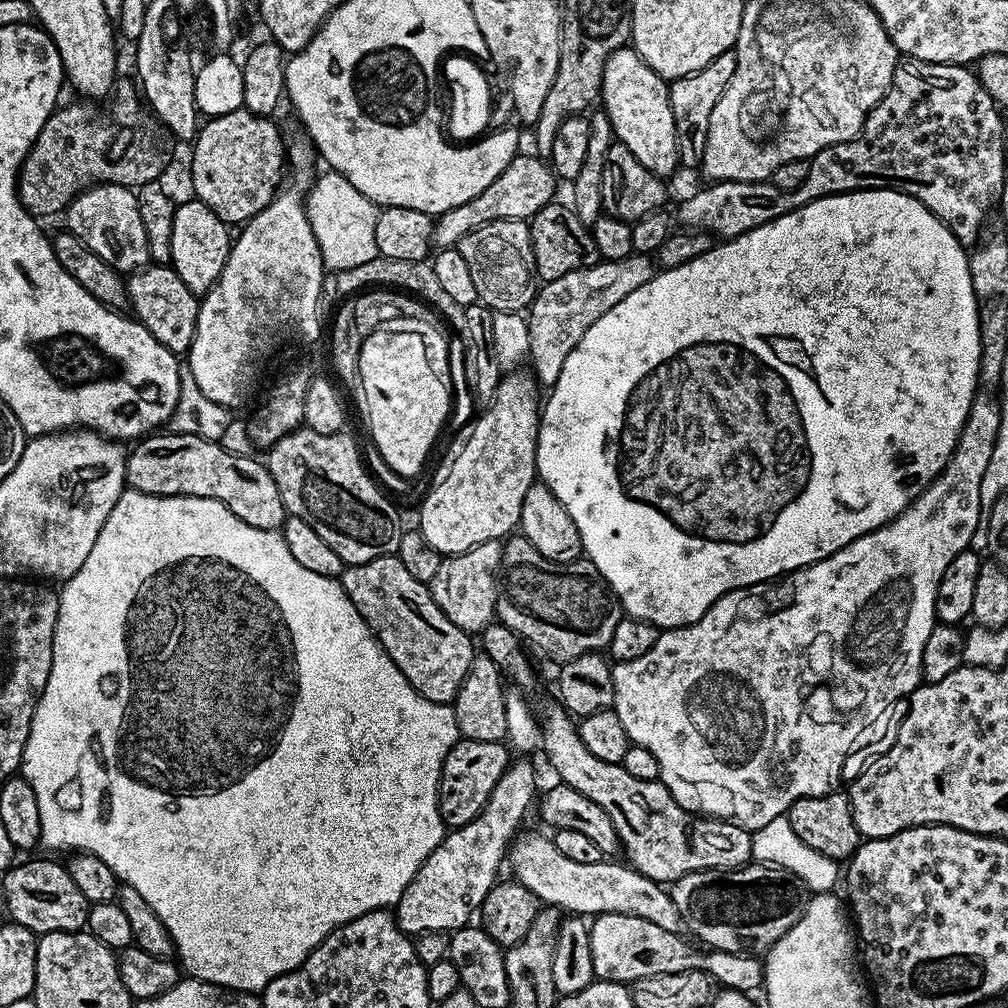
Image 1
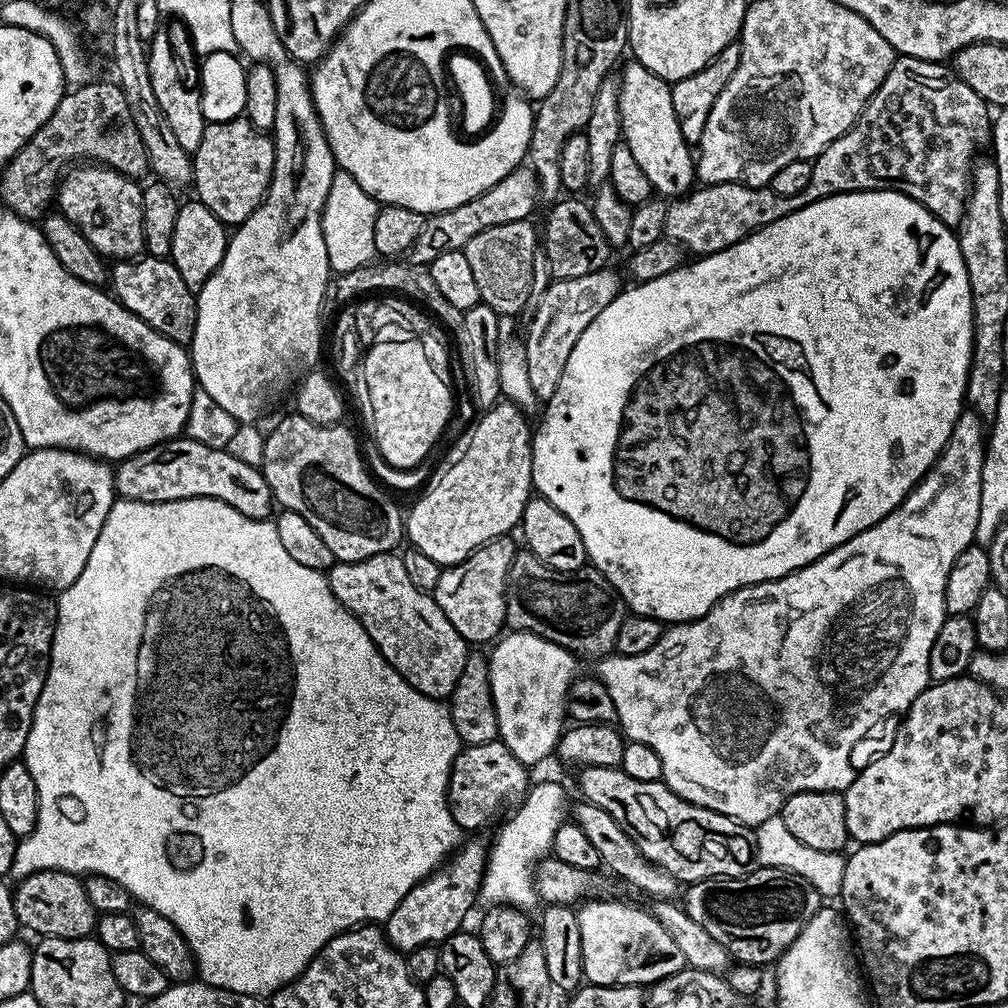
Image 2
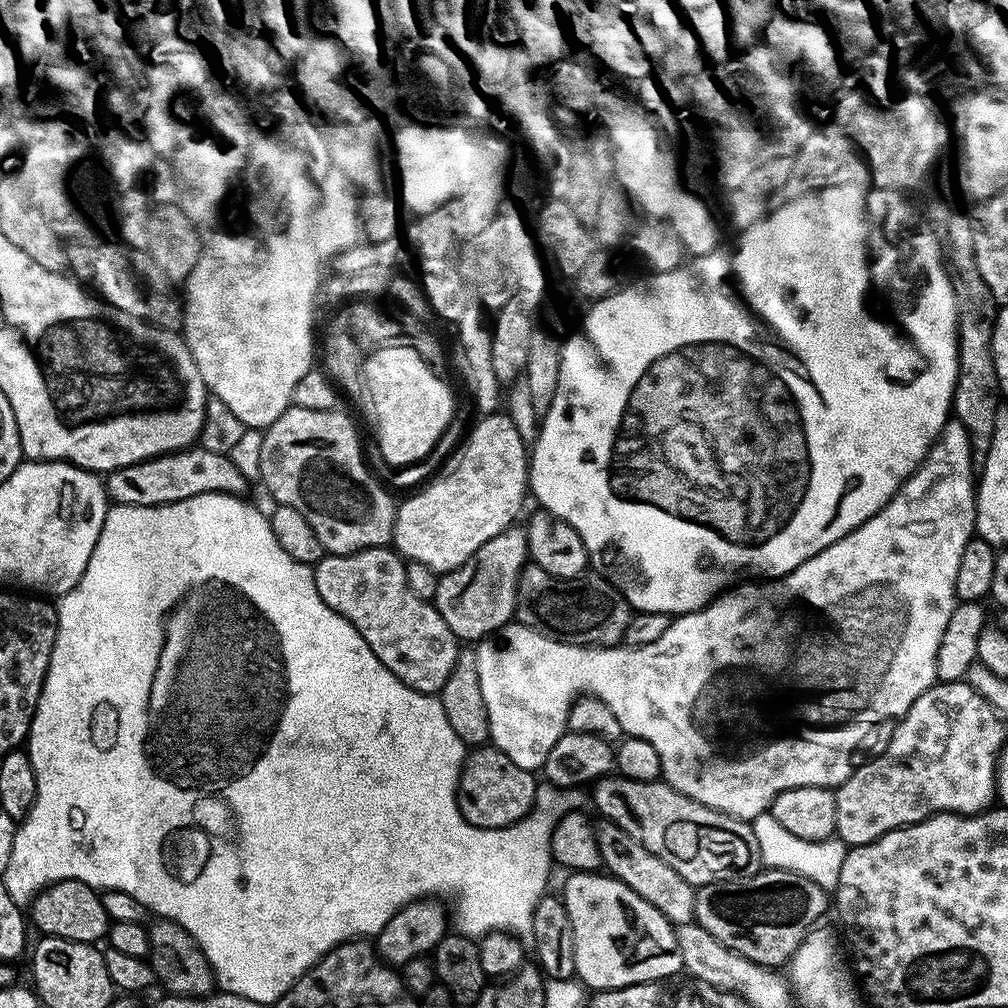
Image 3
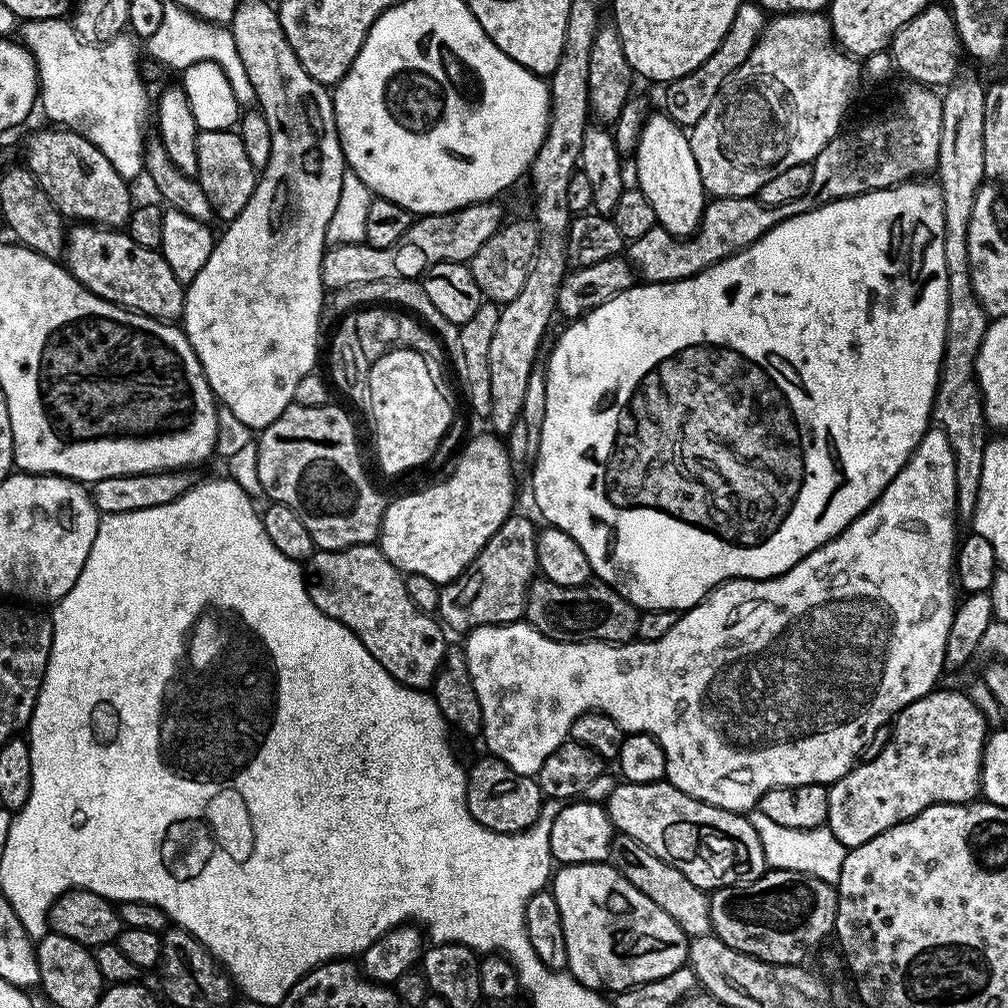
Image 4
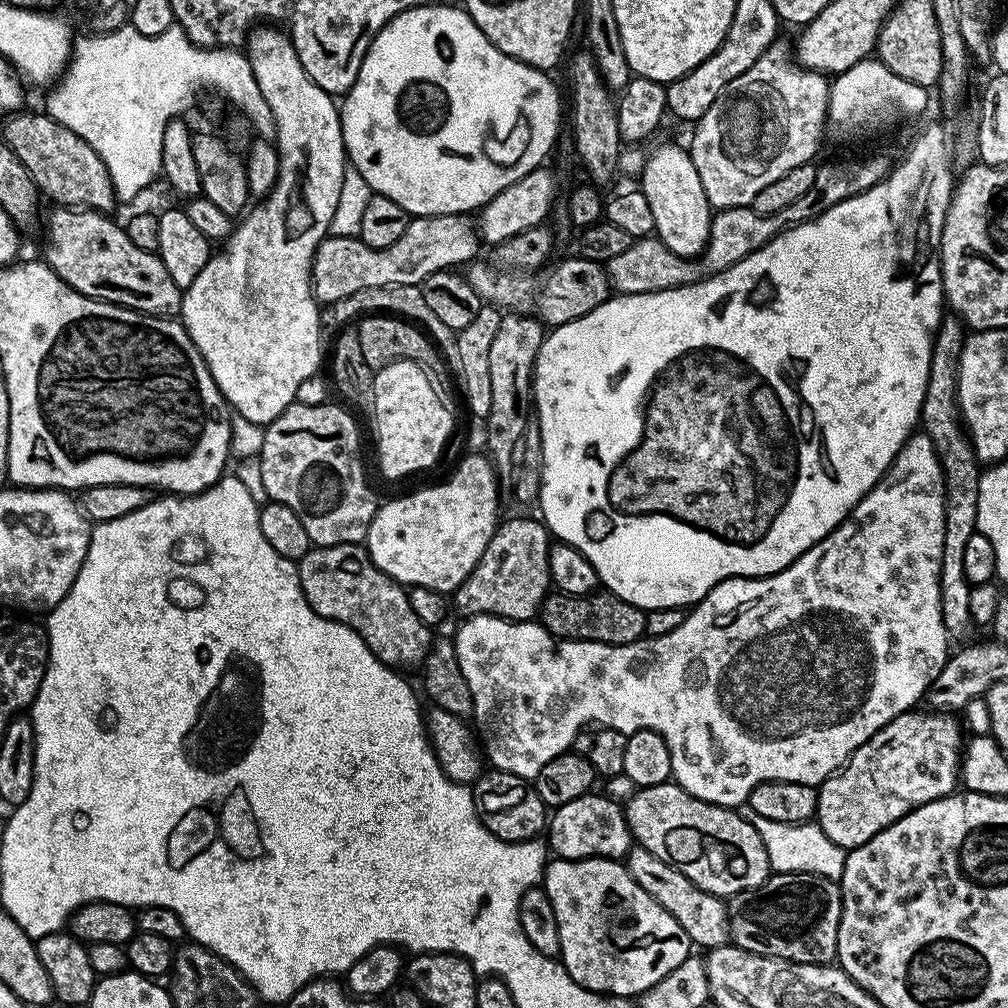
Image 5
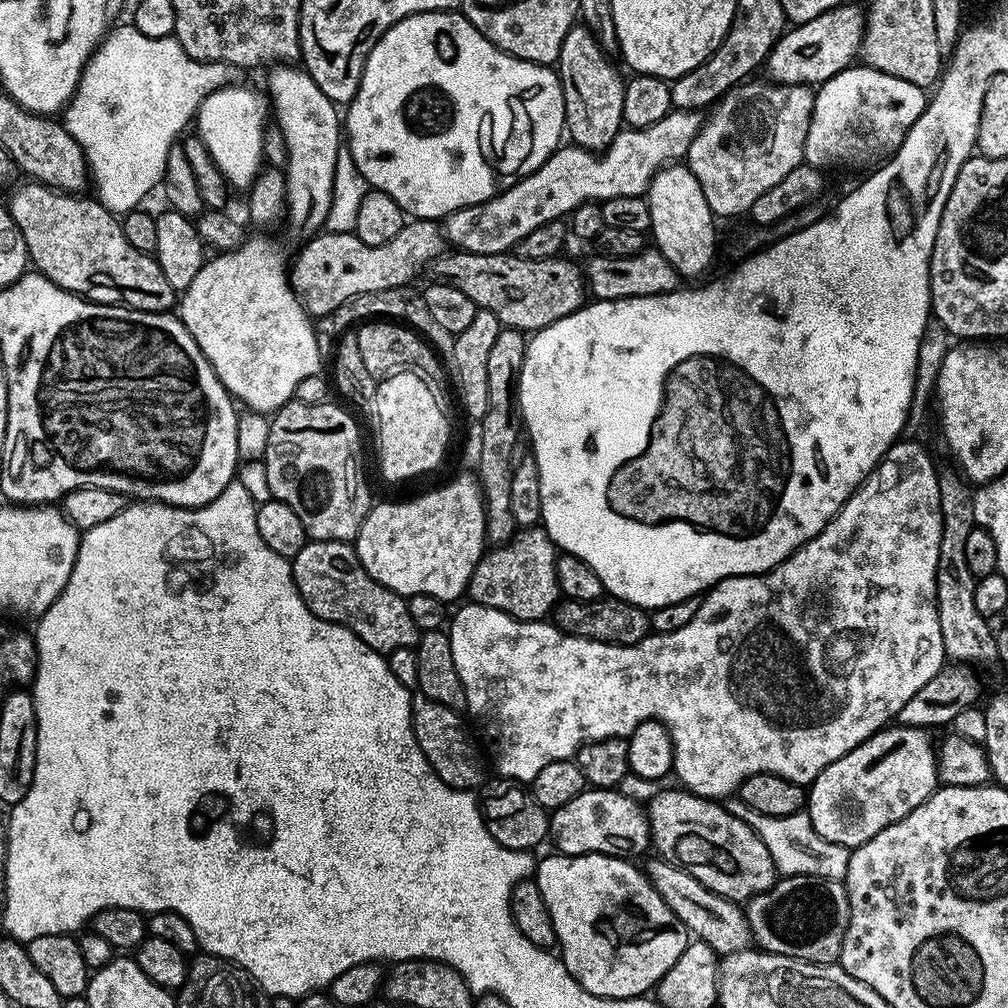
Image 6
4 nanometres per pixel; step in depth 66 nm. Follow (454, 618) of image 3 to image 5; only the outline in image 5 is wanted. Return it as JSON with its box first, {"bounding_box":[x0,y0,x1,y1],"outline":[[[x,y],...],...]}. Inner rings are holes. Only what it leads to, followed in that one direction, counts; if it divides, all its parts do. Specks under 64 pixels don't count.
{"bounding_box":[451,516,550,622],"outline":[[[512,516],[497,523],[496,533],[486,542],[486,550],[482,550],[482,558],[478,558],[474,570],[470,570],[468,577],[451,593],[451,607],[455,611],[457,608],[461,617],[501,616],[504,620],[528,622],[539,613],[544,597],[550,592],[550,533],[539,519],[536,520]]]}

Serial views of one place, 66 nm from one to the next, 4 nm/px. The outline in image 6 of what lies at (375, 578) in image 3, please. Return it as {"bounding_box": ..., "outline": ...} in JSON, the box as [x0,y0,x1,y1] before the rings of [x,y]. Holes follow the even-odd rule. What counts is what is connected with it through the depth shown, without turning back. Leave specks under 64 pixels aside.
{"bounding_box":[290,539,418,654],"outline":[[[309,539],[290,563],[302,602],[318,618],[350,629],[362,643],[381,654],[415,645],[418,629],[410,618],[407,599],[370,578],[351,543]]]}

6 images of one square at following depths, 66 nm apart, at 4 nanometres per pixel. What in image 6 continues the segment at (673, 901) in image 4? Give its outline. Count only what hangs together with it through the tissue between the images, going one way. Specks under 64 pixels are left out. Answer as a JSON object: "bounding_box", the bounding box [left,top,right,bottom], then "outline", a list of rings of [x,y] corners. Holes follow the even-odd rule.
{"bounding_box":[646,858,753,958],"outline":[[[663,858],[655,859],[646,867],[648,880],[658,890],[662,902],[670,906],[672,913],[688,927],[695,939],[709,944],[720,958],[745,951],[753,943],[748,919],[744,917],[744,908],[737,901],[714,894],[679,864],[672,864]]]}

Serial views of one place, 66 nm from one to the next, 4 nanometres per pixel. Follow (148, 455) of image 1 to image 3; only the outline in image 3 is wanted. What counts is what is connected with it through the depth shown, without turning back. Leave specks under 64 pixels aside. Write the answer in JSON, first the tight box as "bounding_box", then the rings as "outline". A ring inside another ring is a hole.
{"bounding_box":[106,446,250,508],"outline":[[[201,446],[182,452],[167,452],[165,456],[155,456],[153,460],[144,460],[141,464],[122,466],[106,476],[106,491],[112,504],[147,508],[153,508],[156,504],[173,504],[211,492],[243,497],[247,488],[250,488],[250,482],[227,455],[211,453]]]}

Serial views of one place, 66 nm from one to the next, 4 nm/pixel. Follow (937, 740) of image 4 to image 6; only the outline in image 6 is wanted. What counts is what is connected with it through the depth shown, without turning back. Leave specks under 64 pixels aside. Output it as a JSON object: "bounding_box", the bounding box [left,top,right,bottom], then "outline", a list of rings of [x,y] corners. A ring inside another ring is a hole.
{"bounding_box":[806,726,940,849],"outline":[[[885,726],[857,748],[850,750],[838,762],[830,762],[826,770],[814,778],[806,792],[806,811],[814,830],[826,842],[840,844],[846,849],[857,848],[866,843],[874,834],[886,830],[894,822],[906,818],[922,802],[926,802],[940,784],[938,748],[930,737],[929,729]]]}

